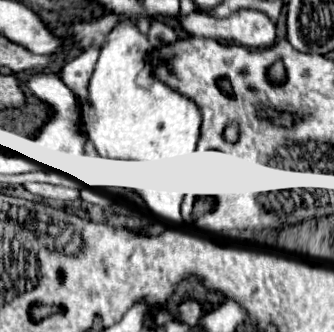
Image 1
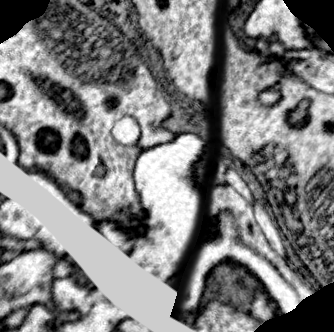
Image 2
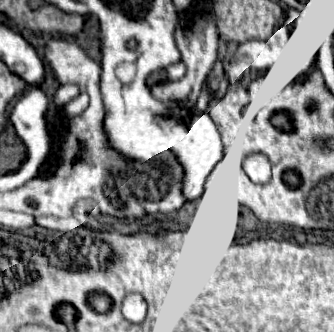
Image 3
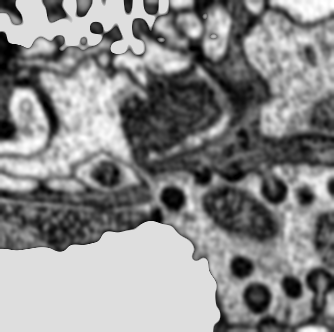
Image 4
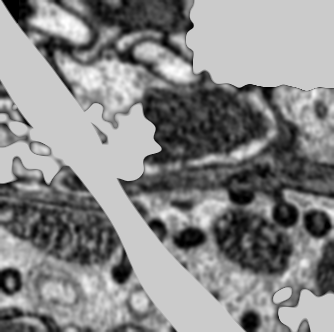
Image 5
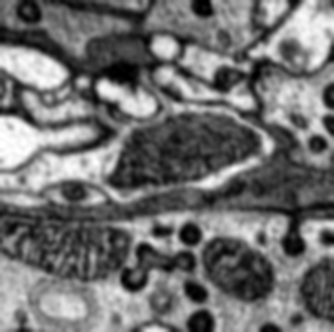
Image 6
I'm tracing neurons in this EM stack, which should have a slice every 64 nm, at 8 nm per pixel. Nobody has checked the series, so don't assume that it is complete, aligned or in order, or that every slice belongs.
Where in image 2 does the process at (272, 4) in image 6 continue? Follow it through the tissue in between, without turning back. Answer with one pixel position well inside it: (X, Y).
(20, 214)

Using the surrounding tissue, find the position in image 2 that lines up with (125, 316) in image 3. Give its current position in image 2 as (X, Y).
(287, 96)

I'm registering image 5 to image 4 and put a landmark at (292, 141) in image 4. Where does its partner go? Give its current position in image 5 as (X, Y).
(304, 175)

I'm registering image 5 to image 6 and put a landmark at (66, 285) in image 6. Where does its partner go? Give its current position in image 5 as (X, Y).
(58, 265)

